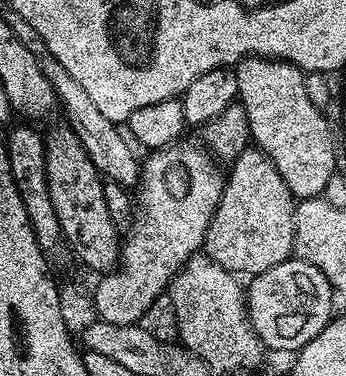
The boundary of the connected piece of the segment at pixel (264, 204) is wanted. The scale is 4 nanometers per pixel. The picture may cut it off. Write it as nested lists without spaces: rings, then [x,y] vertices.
[[[250,148],[242,152],[228,167],[225,191],[215,216],[205,233],[204,257],[238,276],[252,276],[275,268],[294,253],[295,199],[283,184],[279,168],[262,150]]]

